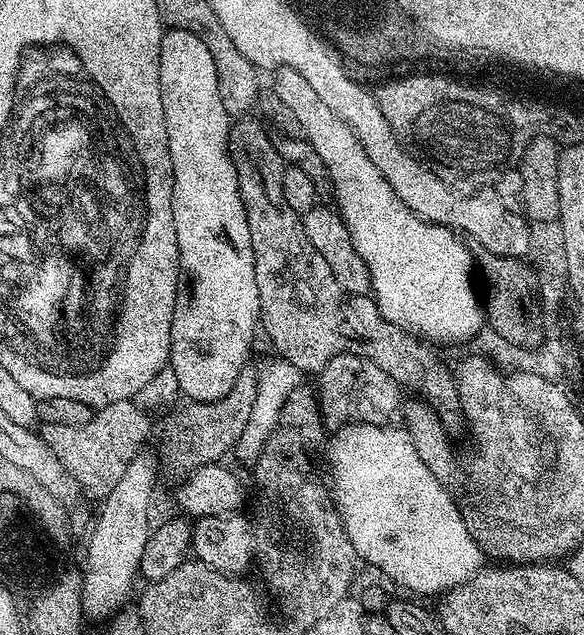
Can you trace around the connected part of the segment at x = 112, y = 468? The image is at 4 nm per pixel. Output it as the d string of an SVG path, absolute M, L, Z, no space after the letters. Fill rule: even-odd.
M126 399L98 408L92 414L89 425L70 427L42 424L41 438L51 448L51 452L80 492L91 499L102 501L109 493L113 493L117 481L121 481L121 473L125 473L135 456L144 450L143 442L151 431L151 419L148 412L142 411L135 402Z

